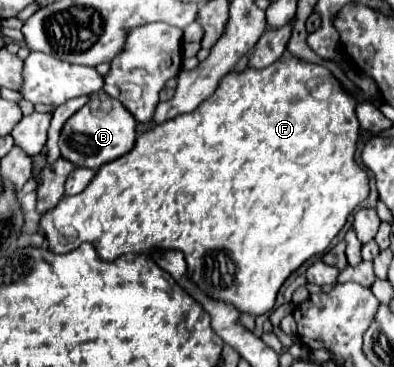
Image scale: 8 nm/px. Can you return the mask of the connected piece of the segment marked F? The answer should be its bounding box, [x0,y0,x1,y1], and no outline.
[39,56,369,318]

